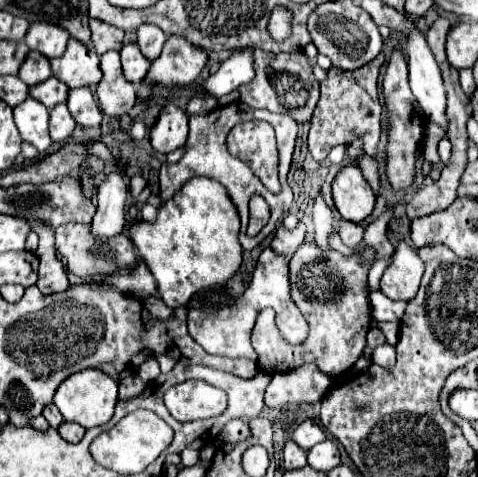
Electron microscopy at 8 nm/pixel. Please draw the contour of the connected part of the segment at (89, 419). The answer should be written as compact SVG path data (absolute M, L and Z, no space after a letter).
M88 368L88 370L72 374L70 378L66 378L60 384L60 388L56 390L56 396L54 396L54 404L60 408L64 420L76 422L84 428L108 424L114 416L116 402L118 402L118 382L112 380L106 372L102 372L98 368Z

